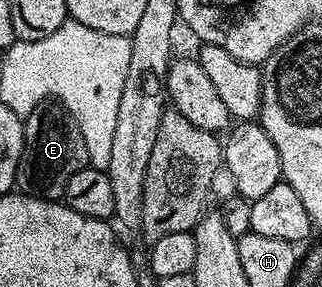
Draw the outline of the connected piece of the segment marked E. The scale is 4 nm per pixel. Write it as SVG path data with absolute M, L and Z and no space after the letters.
M45 101L24 119L24 148L16 174L16 187L33 199L63 200L66 181L89 166L86 141L76 120L59 102Z

